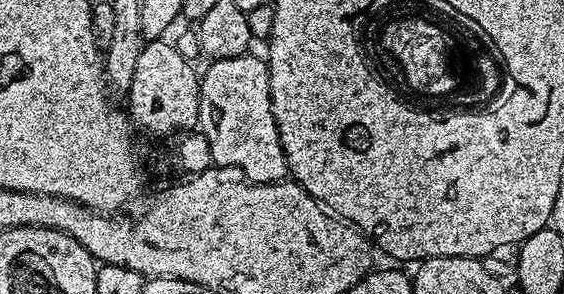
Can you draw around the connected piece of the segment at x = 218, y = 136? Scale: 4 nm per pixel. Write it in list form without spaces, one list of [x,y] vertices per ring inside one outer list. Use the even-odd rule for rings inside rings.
[[[250,52],[231,60],[210,61],[205,74],[203,70],[199,78],[199,133],[207,140],[213,162],[218,167],[234,166],[252,183],[284,182],[289,165],[271,108],[269,64],[264,57],[256,58],[255,54]]]

